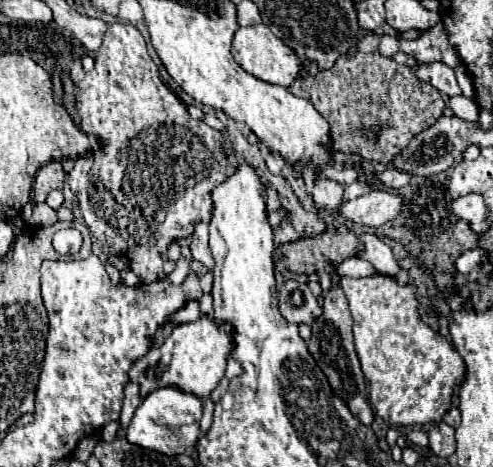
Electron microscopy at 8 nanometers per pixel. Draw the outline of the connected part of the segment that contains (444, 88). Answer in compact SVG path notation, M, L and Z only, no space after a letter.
M418 63L412 67L412 73L418 79L426 79L430 85L435 87L440 93L448 96L461 95L461 89L456 83L454 69L448 67L446 63Z

